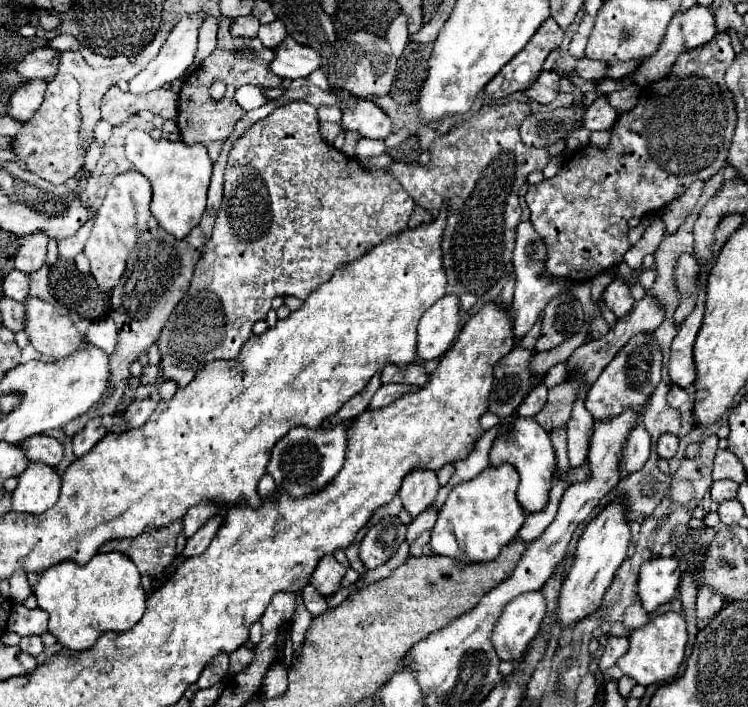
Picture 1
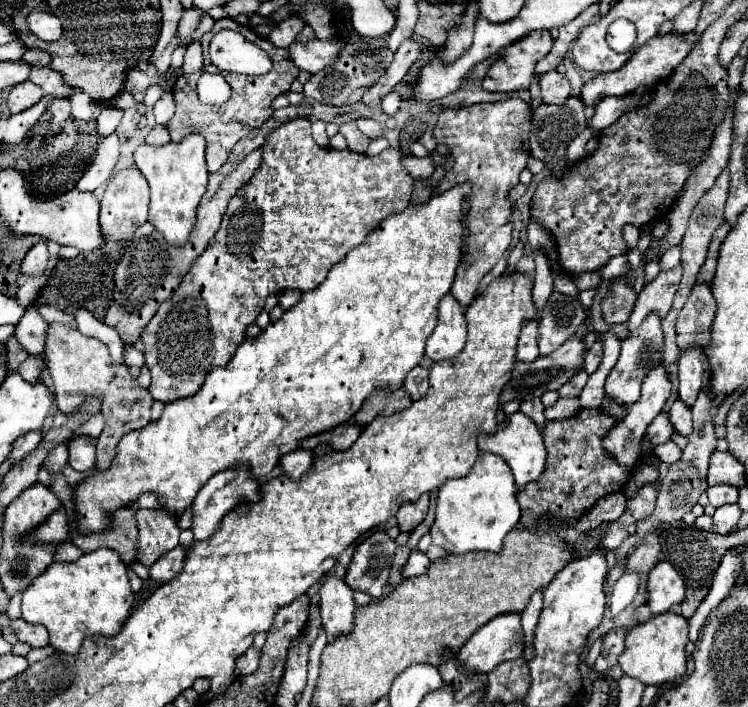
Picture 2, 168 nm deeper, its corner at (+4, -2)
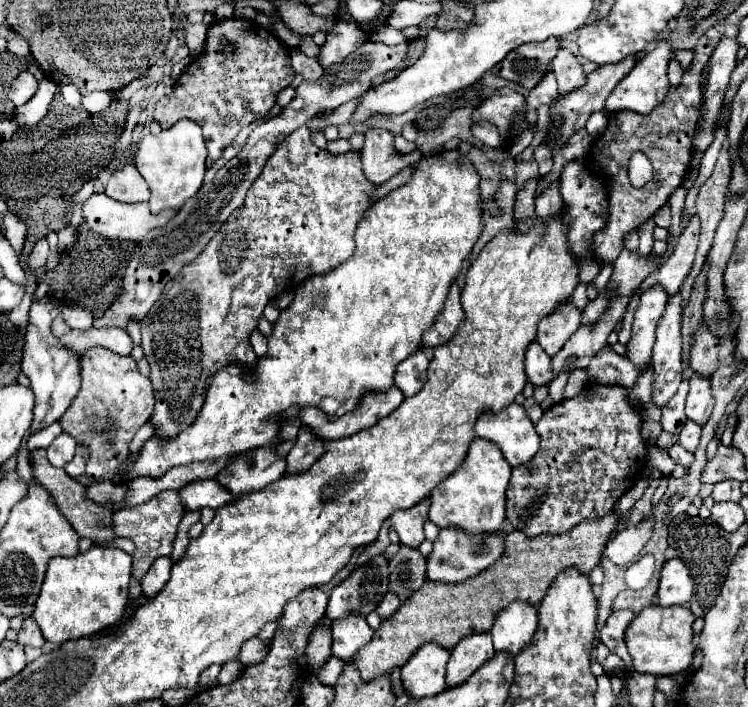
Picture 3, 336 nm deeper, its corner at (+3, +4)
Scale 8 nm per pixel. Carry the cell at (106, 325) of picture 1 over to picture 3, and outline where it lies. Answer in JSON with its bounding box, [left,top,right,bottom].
[62,305,94,329]

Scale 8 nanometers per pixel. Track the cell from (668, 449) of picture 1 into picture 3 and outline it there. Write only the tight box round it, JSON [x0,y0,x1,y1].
[668,443,694,467]

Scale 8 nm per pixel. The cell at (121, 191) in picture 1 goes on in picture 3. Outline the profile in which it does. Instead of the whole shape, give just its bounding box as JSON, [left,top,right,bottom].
[106,163,150,203]

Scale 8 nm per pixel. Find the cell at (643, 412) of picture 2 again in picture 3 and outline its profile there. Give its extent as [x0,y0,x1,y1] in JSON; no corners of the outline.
[652,293,682,407]

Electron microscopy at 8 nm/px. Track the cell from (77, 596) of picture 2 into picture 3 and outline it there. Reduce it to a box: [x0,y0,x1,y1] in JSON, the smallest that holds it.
[32,547,132,643]

